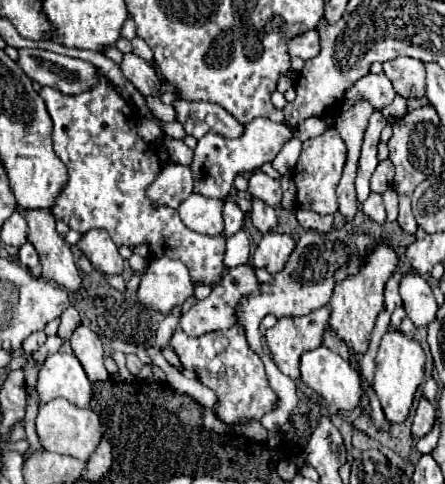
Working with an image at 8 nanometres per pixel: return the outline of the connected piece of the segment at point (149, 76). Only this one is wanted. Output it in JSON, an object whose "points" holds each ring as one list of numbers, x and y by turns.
{"points":[[124,54,120,68,124,76,138,88,138,92,142,92,142,96,156,96,156,98,162,96,160,92,162,80,146,60,142,60,136,54]]}

